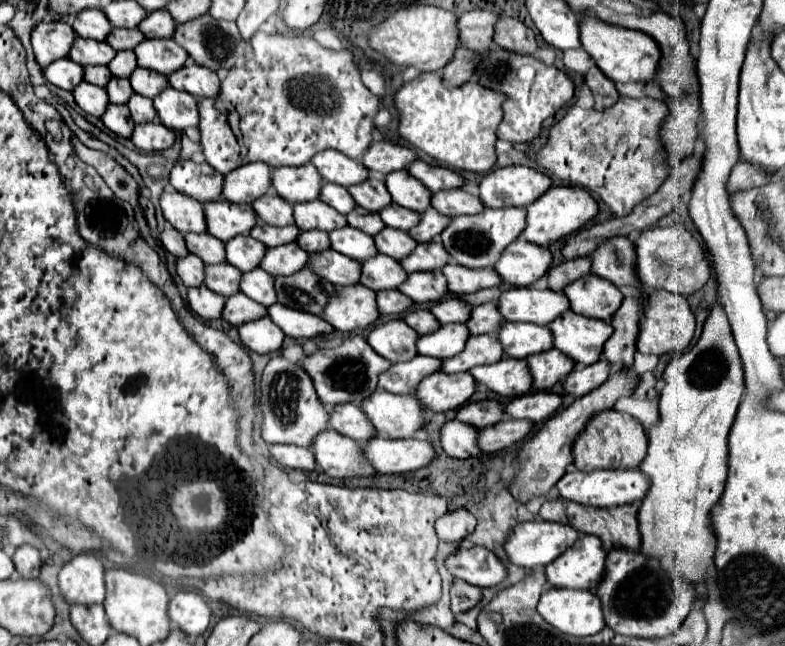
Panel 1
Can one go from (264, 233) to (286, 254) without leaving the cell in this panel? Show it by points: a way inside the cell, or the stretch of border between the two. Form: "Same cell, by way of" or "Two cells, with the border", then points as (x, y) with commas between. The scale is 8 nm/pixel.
Two cells, with the border (266, 248), (278, 247), (279, 245), (286, 245), (287, 243), (296, 242)

